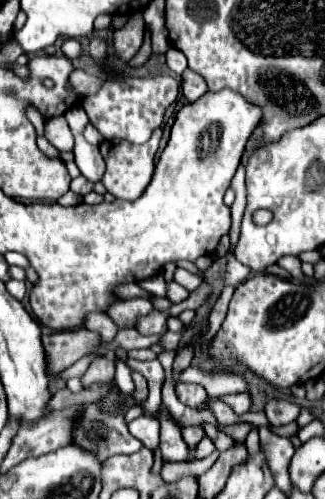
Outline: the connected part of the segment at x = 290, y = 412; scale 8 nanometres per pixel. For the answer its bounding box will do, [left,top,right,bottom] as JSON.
[265,399,299,427]

